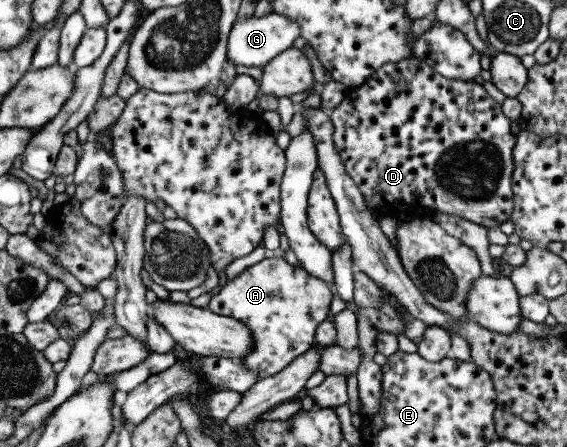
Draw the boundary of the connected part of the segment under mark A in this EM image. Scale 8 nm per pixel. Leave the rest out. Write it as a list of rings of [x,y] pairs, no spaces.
[[[268,254],[261,261],[245,267],[233,279],[226,280],[224,286],[210,298],[206,308],[217,315],[237,319],[249,329],[252,340],[251,352],[234,360],[245,369],[255,371],[255,375],[262,379],[282,371],[293,359],[311,348],[316,325],[324,321],[328,315],[330,299],[332,293],[321,279],[312,277],[301,267],[289,265],[280,255]]]

